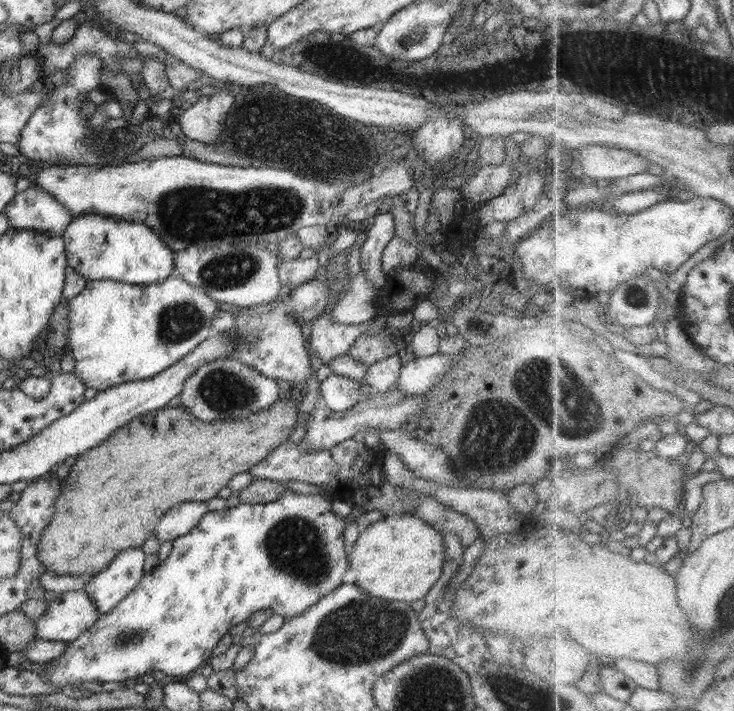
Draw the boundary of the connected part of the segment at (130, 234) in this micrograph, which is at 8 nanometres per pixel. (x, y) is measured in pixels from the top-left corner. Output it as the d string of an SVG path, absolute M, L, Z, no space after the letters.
M84 213L69 222L62 238L67 264L86 280L113 280L132 285L156 284L175 273L174 250L164 243L154 229L139 222Z

